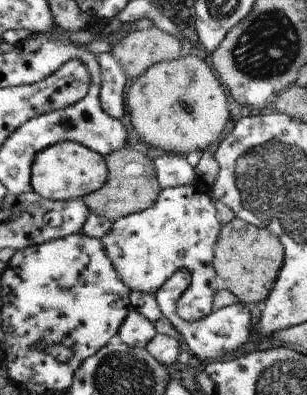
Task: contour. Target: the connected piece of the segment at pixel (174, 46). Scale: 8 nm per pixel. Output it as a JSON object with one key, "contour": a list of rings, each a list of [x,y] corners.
{"contour":[[[158,27],[135,30],[120,40],[112,51],[123,62],[132,81],[140,78],[153,64],[177,60],[183,54],[181,39]]]}

